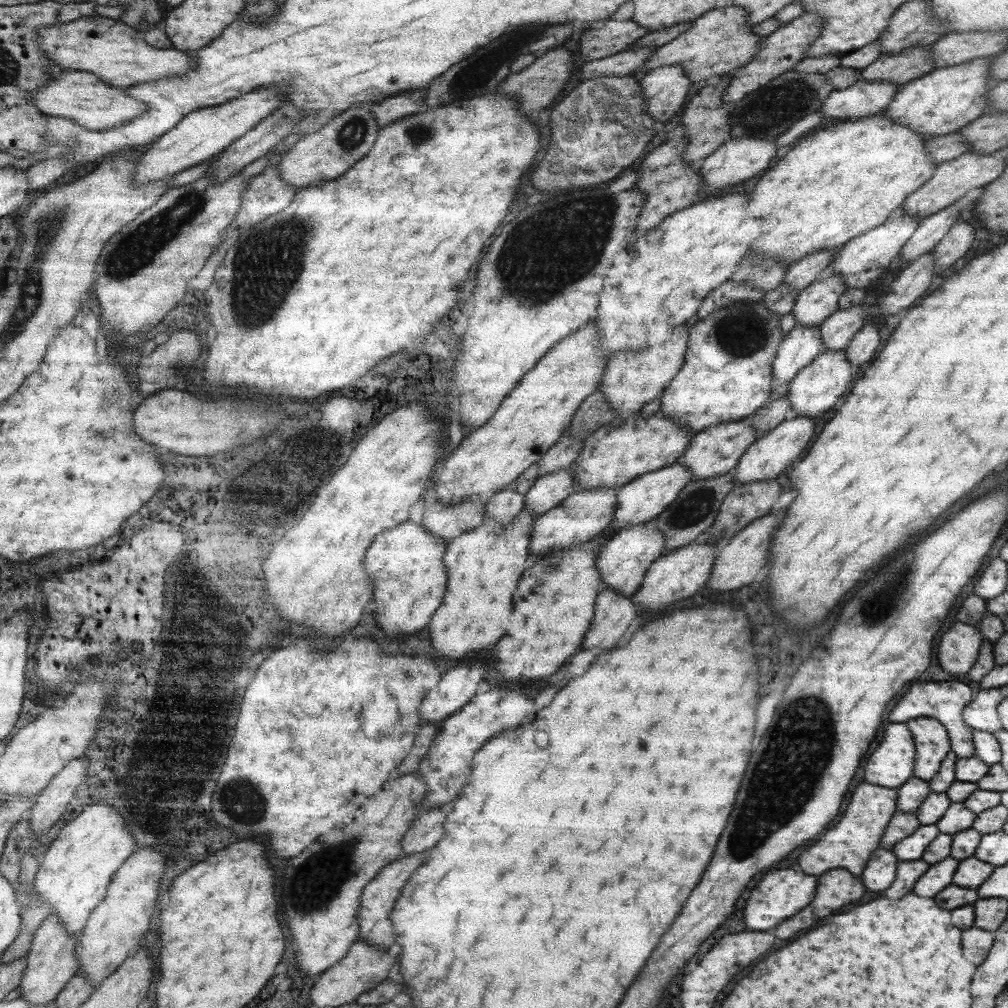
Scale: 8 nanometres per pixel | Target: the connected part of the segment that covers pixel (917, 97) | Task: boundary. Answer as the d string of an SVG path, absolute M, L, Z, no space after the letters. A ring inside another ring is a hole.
M984 56L962 64L934 69L922 78L902 86L891 105L882 113L891 117L896 124L915 129L920 137L932 139L953 134L980 116L990 113L990 91L995 85L990 77L992 60L994 57Z

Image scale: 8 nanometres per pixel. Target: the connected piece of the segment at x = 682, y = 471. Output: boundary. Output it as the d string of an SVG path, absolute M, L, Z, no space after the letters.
M676 462L656 472L648 472L646 475L639 476L638 479L631 480L630 483L619 488L619 508L616 510L615 518L612 519L610 530L618 532L622 528L652 522L653 518L666 511L668 506L679 498L692 478L695 478L695 473L684 464Z

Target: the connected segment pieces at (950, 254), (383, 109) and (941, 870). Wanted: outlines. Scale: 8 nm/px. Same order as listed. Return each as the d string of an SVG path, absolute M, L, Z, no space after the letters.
M959 220L946 233L946 236L936 244L931 250L936 256L937 272L952 266L958 258L962 258L968 249L972 246L976 236L975 227L969 221Z
M426 90L418 92L404 92L400 96L386 98L382 102L376 102L370 112L376 112L376 120L379 121L379 129L406 118L410 114L418 114L424 111Z
M948 857L929 867L924 880L916 884L916 896L936 896L938 892L950 886L954 882L955 872L959 868L959 861L955 858Z

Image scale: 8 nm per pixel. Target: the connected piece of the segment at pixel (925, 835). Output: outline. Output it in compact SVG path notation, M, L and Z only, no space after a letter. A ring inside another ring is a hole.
M936 824L922 825L911 836L894 845L894 854L899 861L920 860L926 847L941 834Z

